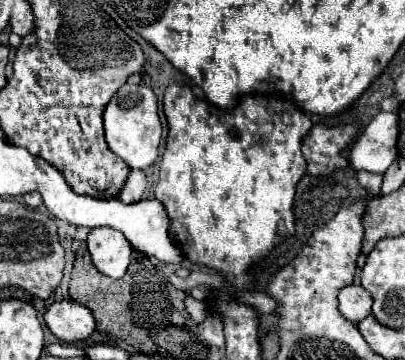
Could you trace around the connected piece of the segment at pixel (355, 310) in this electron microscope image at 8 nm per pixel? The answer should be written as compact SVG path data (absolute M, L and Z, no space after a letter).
M347 285L338 294L338 309L341 315L353 323L359 323L367 315L371 315L373 299L361 285Z

